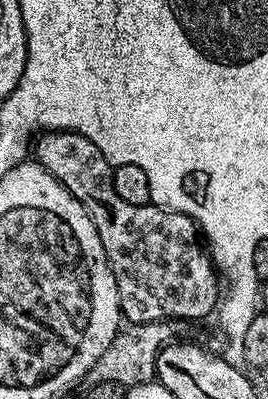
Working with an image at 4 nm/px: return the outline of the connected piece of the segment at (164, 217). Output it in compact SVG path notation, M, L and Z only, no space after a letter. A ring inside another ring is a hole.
M47 130L38 139L34 141L35 148L33 144L34 159L42 168L49 170L81 202L81 206L85 206L89 218L93 218L93 226L97 226L101 246L105 246L105 258L117 282L119 311L128 325L148 324L158 320L199 320L202 316L207 316L210 312L212 315L216 311L221 300L221 276L208 249L197 235L196 221L181 212L170 212L168 208L158 208L152 203L133 206L124 202L113 186L113 165L107 161L105 154L101 154L101 150L97 150L97 146L93 146L89 138L76 132Z

